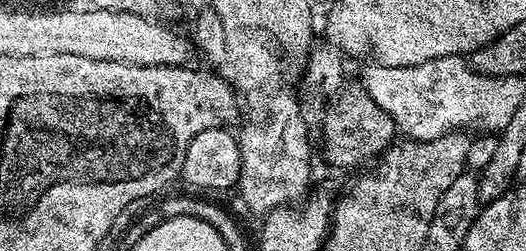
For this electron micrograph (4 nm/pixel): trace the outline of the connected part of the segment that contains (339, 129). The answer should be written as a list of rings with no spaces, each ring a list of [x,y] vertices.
[[[364,90],[344,91],[336,96],[337,104],[325,115],[325,124],[321,127],[321,147],[331,166],[357,167],[368,159],[376,160],[382,151],[392,147],[399,132],[391,116],[383,113],[383,109],[379,109],[379,105],[375,105]]]

